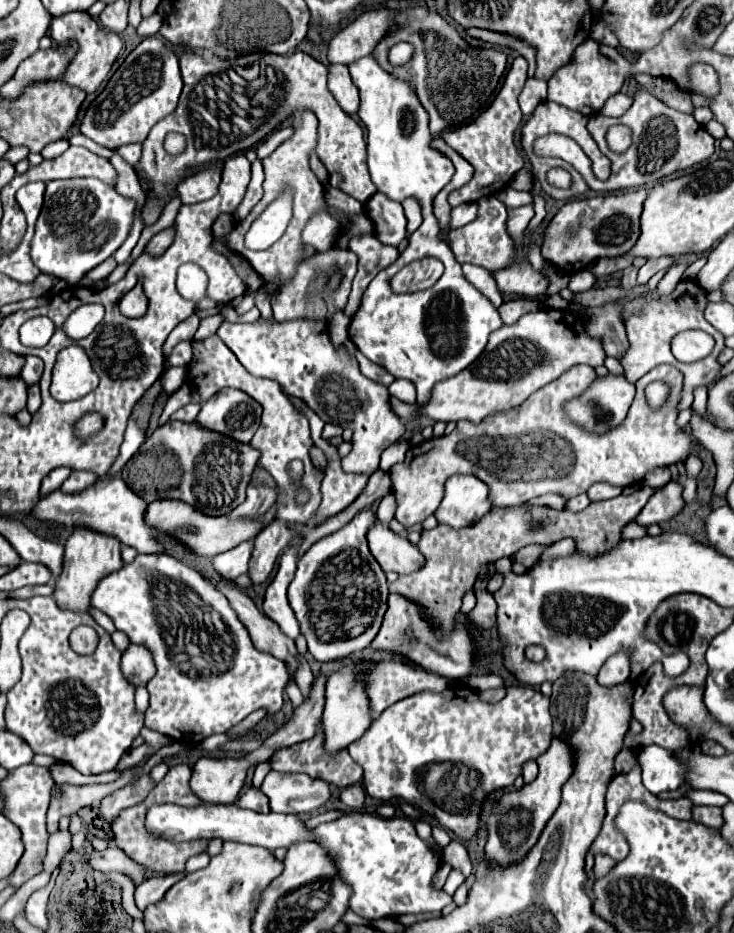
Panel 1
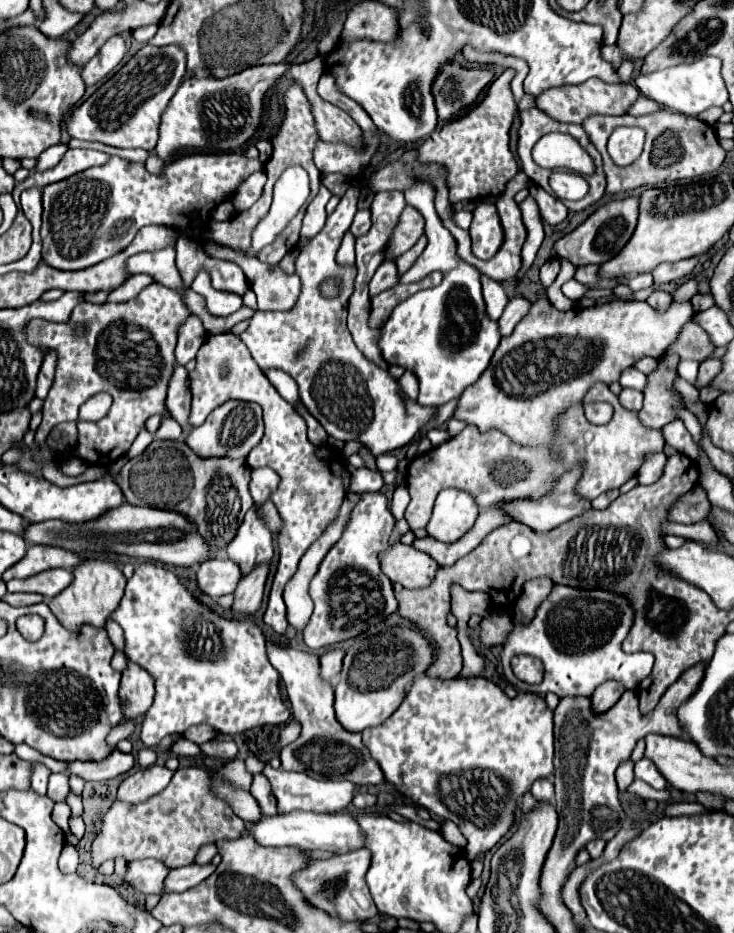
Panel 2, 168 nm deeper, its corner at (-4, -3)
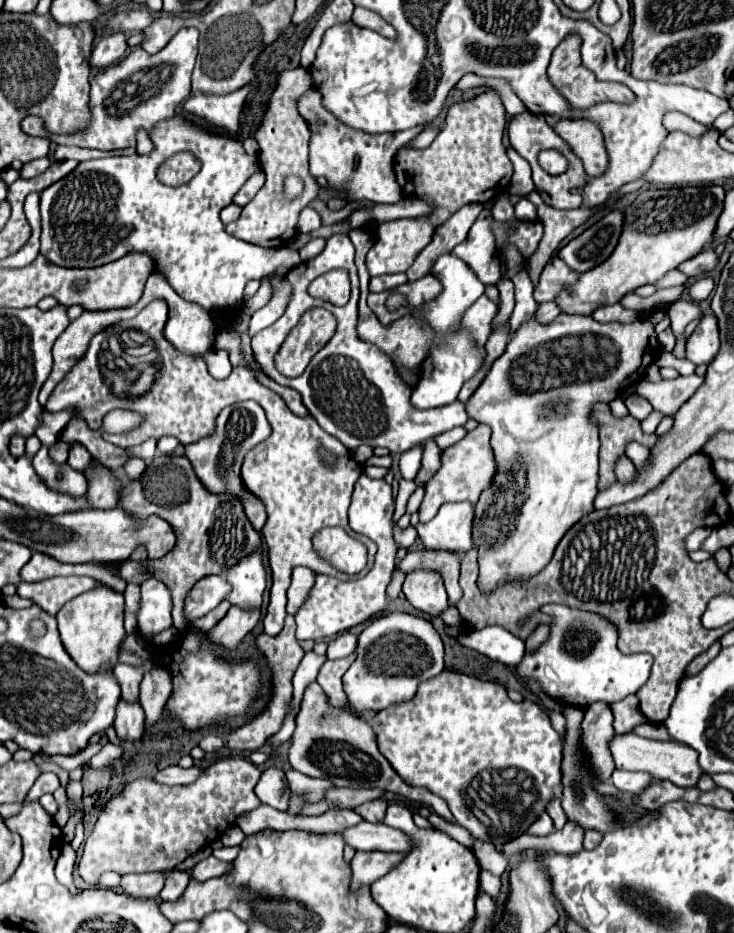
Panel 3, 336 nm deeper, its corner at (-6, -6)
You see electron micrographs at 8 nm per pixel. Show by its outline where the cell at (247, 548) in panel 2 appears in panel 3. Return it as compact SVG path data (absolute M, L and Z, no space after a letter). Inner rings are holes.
M261 547L255 549L247 557L243 557L239 563L229 567L229 571L225 573L225 579L233 585L231 595L227 597L231 605L259 607L261 595L267 583L267 573L263 565L263 549Z

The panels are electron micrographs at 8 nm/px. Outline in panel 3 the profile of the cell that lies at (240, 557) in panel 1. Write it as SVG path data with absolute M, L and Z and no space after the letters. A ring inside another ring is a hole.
M207 575L195 583L195 587L187 593L185 599L185 617L193 621L197 617L207 615L215 609L227 595L231 593L231 585L223 575Z

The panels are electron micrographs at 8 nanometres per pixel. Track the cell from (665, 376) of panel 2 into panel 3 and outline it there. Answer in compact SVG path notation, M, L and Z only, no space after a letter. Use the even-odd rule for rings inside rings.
M653 411L647 419L643 419L641 421L641 427L643 427L643 431L645 433L655 433L655 429L657 429L657 425L661 423L661 419L663 419L663 413L659 413L659 411Z

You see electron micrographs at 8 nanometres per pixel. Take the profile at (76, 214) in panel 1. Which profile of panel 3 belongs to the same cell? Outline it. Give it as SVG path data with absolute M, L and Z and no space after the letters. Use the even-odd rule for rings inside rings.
M173 117L171 123L163 123L163 127L159 127L159 131L155 131L155 135L149 135L149 137L151 137L151 141L155 143L155 151L153 151L151 155L105 157L105 159L81 161L81 167L77 167L71 175L67 175L67 179L61 179L59 183L53 183L51 187L47 187L47 189L41 193L41 225L43 225L43 233L41 233L41 253L43 253L51 263L61 265L61 267L69 267L69 269L71 269L71 267L99 267L99 265L105 265L105 263L109 263L109 261L117 261L119 257L123 257L123 255L127 255L127 253L131 253L131 251L149 253L149 255L155 259L157 269L161 269L161 271L167 275L171 287L175 287L175 291L177 291L183 299L193 301L193 303L201 305L203 309L207 309L207 311L211 311L211 313L217 313L217 311L223 311L223 309L231 309L231 307L241 309L241 305L243 305L243 289L245 289L247 281L251 281L251 279L263 279L263 275L273 275L279 267L285 267L285 269L289 271L289 269L293 269L295 265L301 263L299 253L297 253L295 249L289 249L289 247L283 247L283 249L263 249L263 247L257 247L257 245L249 245L249 243L245 243L245 241L239 241L239 239L227 235L225 229L223 229L223 223L221 223L221 219L219 219L219 211L221 211L223 207L227 207L229 203L233 203L235 193L237 193L237 191L245 185L245 181L259 169L257 157L247 155L245 149L243 149L243 145L241 145L241 141L231 139L231 137L223 137L223 135L209 133L209 131L205 131L205 129L201 129L201 127L195 127L195 125L187 123L187 121L181 119L181 117ZM183 151L193 153L193 155L201 161L201 171L199 171L189 183L185 183L185 185L181 185L181 187L167 187L167 185L163 185L163 183L157 179L159 167L161 167L169 157L173 157L175 153L183 153Z

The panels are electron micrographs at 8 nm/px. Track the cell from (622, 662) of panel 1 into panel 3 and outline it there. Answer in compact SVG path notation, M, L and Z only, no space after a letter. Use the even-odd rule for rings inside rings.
M595 701L585 707L583 727L583 747L591 755L591 767L595 767L595 775L599 781L607 781L615 771L613 755L609 751L609 743L615 735L613 731L613 713L611 705L605 701Z

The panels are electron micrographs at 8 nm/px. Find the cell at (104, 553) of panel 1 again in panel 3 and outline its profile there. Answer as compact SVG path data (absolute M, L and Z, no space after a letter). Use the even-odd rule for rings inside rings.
M97 585L91 591L73 597L59 609L57 623L61 641L79 667L83 667L85 671L97 671L99 667L103 667L103 663L111 665L117 663L119 645L125 639L123 609L125 609L123 595L107 585Z

